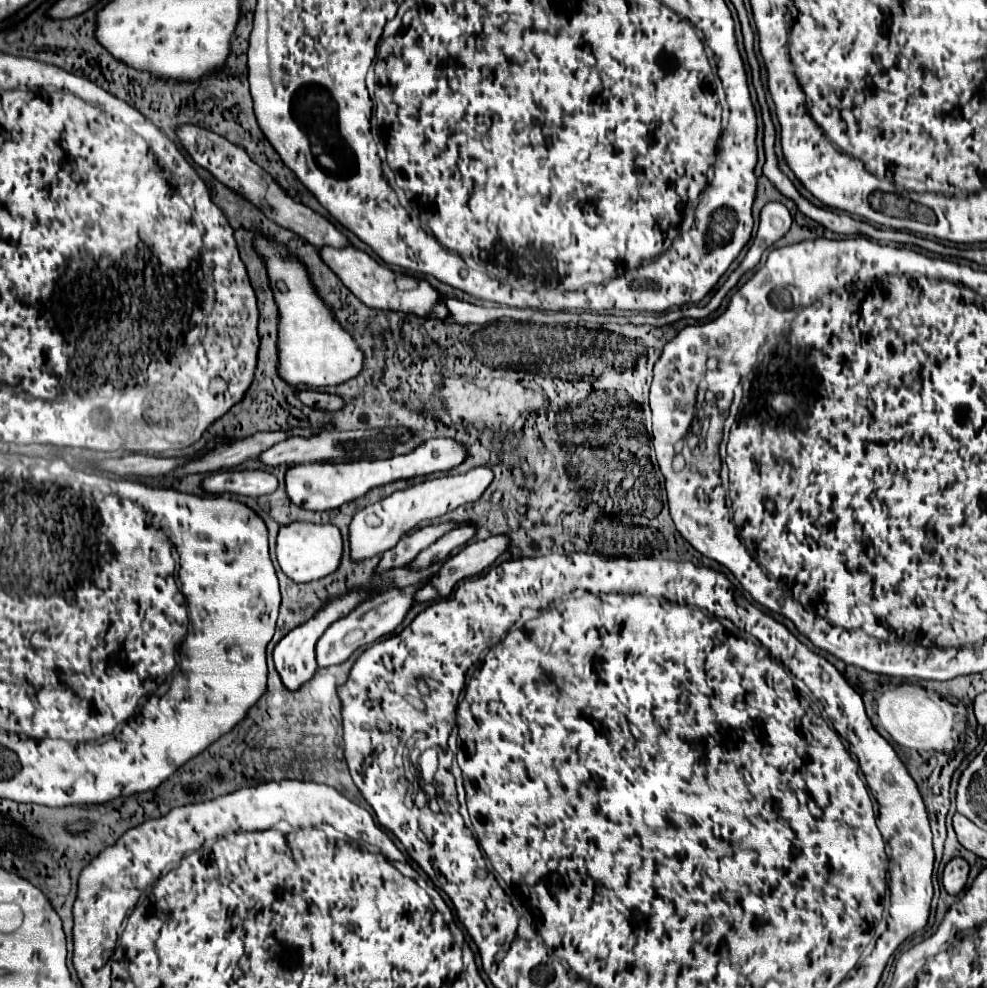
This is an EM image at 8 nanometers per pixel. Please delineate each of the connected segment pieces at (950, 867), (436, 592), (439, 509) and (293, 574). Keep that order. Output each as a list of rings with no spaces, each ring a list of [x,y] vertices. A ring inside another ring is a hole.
[[[953,857],[943,871],[943,885],[947,893],[951,895],[961,893],[967,883],[967,875],[969,875],[969,863],[963,857]]]
[[[493,535],[489,539],[469,543],[461,553],[443,563],[441,571],[435,577],[431,577],[431,581],[415,595],[415,601],[447,597],[461,579],[483,573],[509,547],[511,547],[509,535]]]
[[[473,467],[471,471],[467,471],[463,475],[453,475],[453,477],[449,475],[449,477],[423,481],[413,487],[395,491],[393,495],[373,503],[373,505],[367,505],[353,517],[353,521],[349,525],[351,557],[369,559],[369,557],[385,553],[387,549],[395,547],[397,541],[407,531],[417,527],[421,521],[443,517],[445,513],[457,509],[459,505],[477,501],[485,493],[485,489],[491,485],[491,481],[493,481],[493,471],[489,467]]]
[[[295,521],[279,529],[277,561],[283,573],[295,583],[307,583],[327,577],[329,573],[337,571],[341,557],[343,557],[343,539],[341,539],[341,531],[335,525]]]

